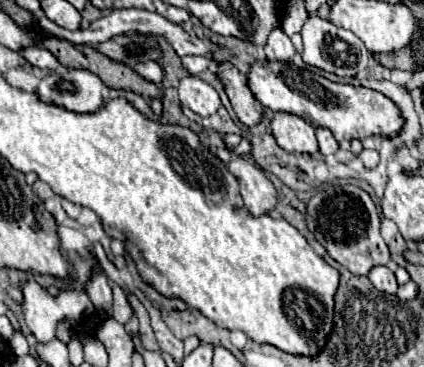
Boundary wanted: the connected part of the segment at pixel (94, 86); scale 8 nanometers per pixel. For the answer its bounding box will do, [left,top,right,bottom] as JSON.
[37,70,103,112]

